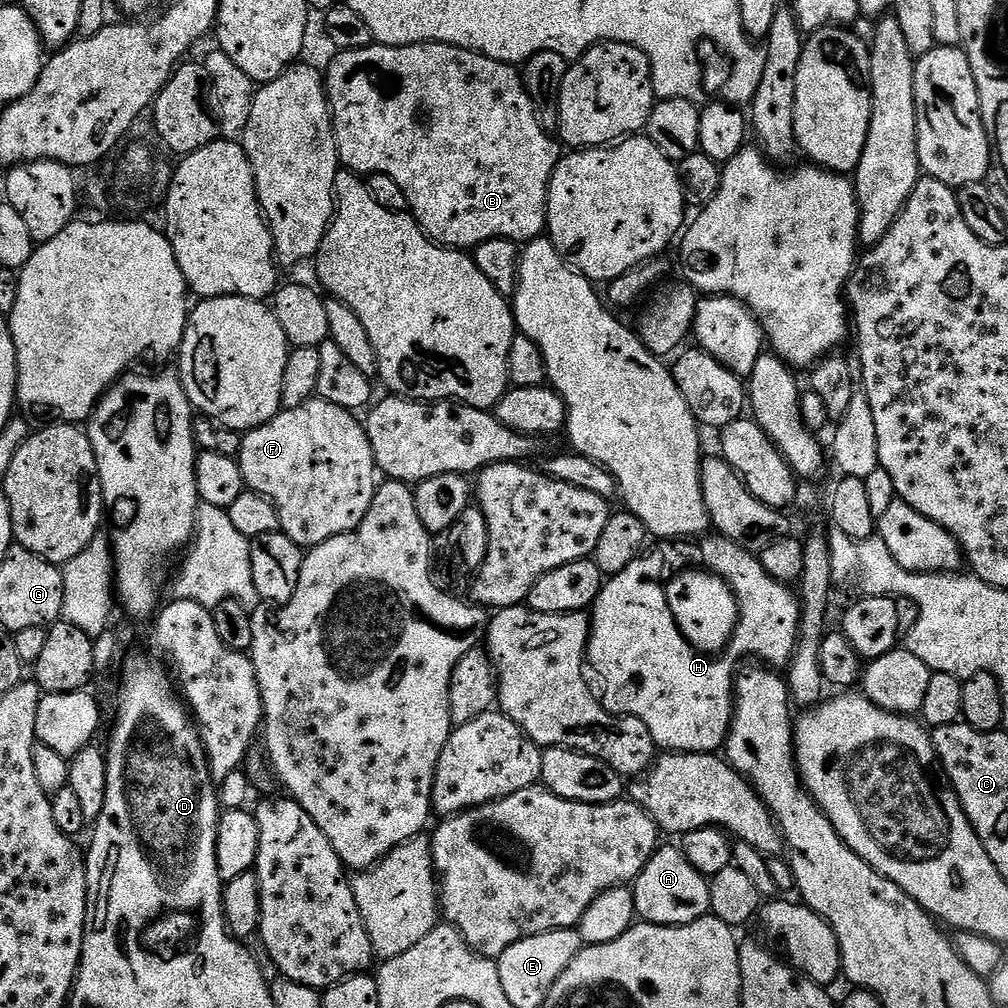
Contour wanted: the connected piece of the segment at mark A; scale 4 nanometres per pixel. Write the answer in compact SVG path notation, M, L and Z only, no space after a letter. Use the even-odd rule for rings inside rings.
M676 846L657 847L656 853L636 877L631 893L636 903L637 917L646 924L693 924L710 912L709 877L694 870Z

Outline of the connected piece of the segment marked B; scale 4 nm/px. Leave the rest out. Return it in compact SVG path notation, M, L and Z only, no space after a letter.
M373 42L364 48L337 51L335 55L328 72L326 68L326 87L328 105L332 107L334 138L341 165L347 171L364 178L374 174L386 174L386 178L394 178L394 182L398 182L398 187L402 189L402 194L406 194L408 212L419 222L420 229L430 240L444 245L445 248L475 250L479 244L490 238L527 242L545 235L548 226L548 187L560 161L562 148L557 137L540 124L540 118L524 85L523 75L513 65L503 64L494 58L486 58L477 52L449 44L411 44L403 48Z

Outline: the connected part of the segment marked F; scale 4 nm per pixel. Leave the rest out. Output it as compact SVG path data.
M313 398L297 408L277 412L270 422L243 433L240 441L240 469L247 491L268 497L275 504L280 519L280 531L301 548L317 548L338 534L353 532L366 518L370 502L378 487L378 469L374 450L368 441L363 423L342 406Z

